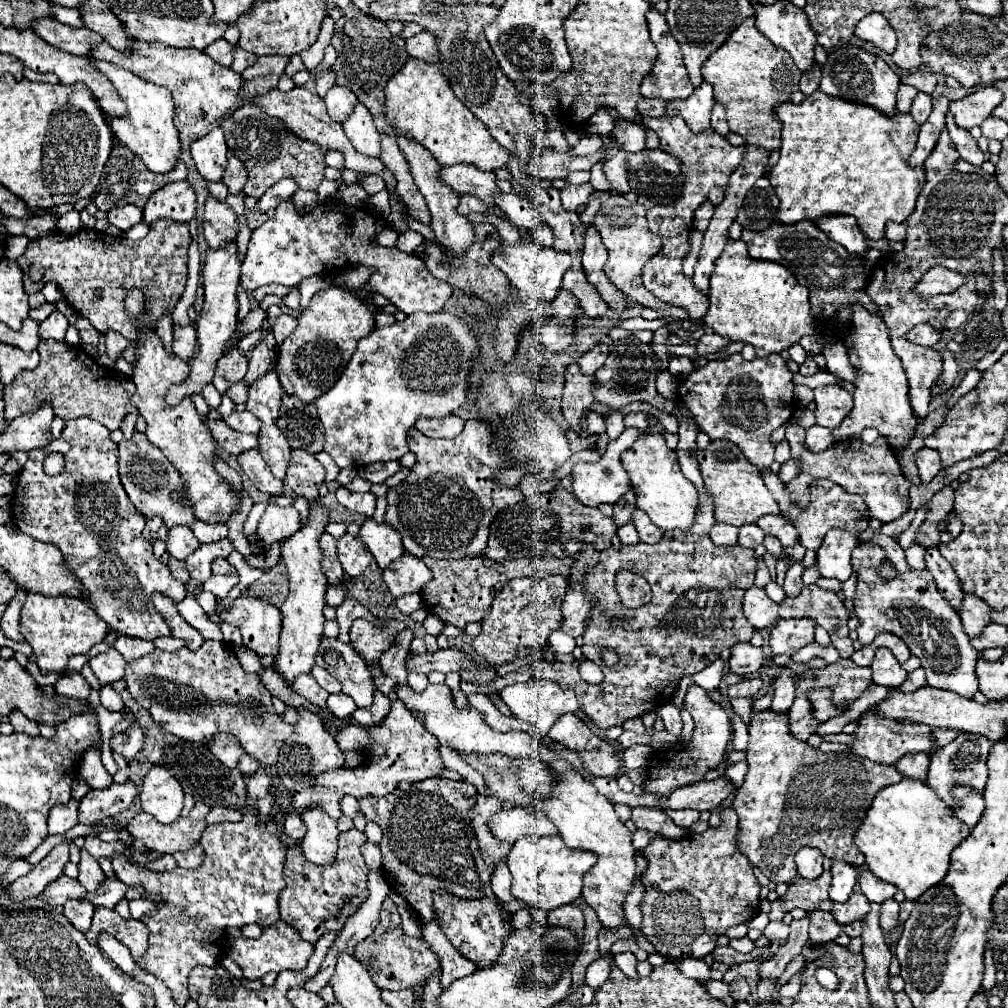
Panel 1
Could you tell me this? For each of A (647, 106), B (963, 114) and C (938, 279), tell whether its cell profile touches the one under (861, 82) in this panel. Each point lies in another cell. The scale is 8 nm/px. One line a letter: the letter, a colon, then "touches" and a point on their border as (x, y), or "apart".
A: apart
B: apart
C: apart

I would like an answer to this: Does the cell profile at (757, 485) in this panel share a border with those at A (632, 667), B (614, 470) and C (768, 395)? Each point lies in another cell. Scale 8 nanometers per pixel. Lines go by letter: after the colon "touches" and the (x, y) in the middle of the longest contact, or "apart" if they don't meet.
A: touches (706, 486)
B: apart
C: touches (752, 462)

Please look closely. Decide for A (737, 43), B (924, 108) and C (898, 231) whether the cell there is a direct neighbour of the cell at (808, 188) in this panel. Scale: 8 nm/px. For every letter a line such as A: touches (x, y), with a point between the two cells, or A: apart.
A: touches (780, 121)
B: touches (913, 119)
C: touches (891, 221)

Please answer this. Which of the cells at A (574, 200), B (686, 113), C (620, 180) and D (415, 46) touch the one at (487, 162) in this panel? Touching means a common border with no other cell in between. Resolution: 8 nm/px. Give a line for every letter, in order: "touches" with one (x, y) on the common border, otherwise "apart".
A: apart
B: apart
C: apart
D: touches (424, 60)

